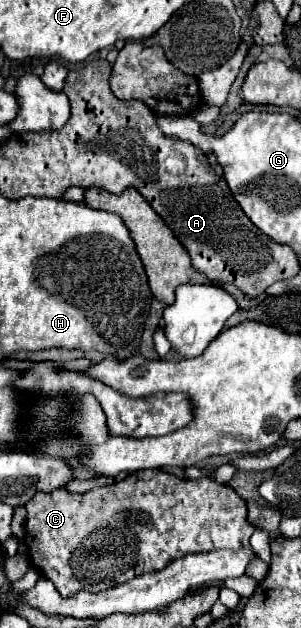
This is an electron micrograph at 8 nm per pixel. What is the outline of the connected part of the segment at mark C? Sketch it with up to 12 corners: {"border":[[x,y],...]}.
{"border":[[139,470],[27,504],[61,596],[249,544],[239,494]]}

